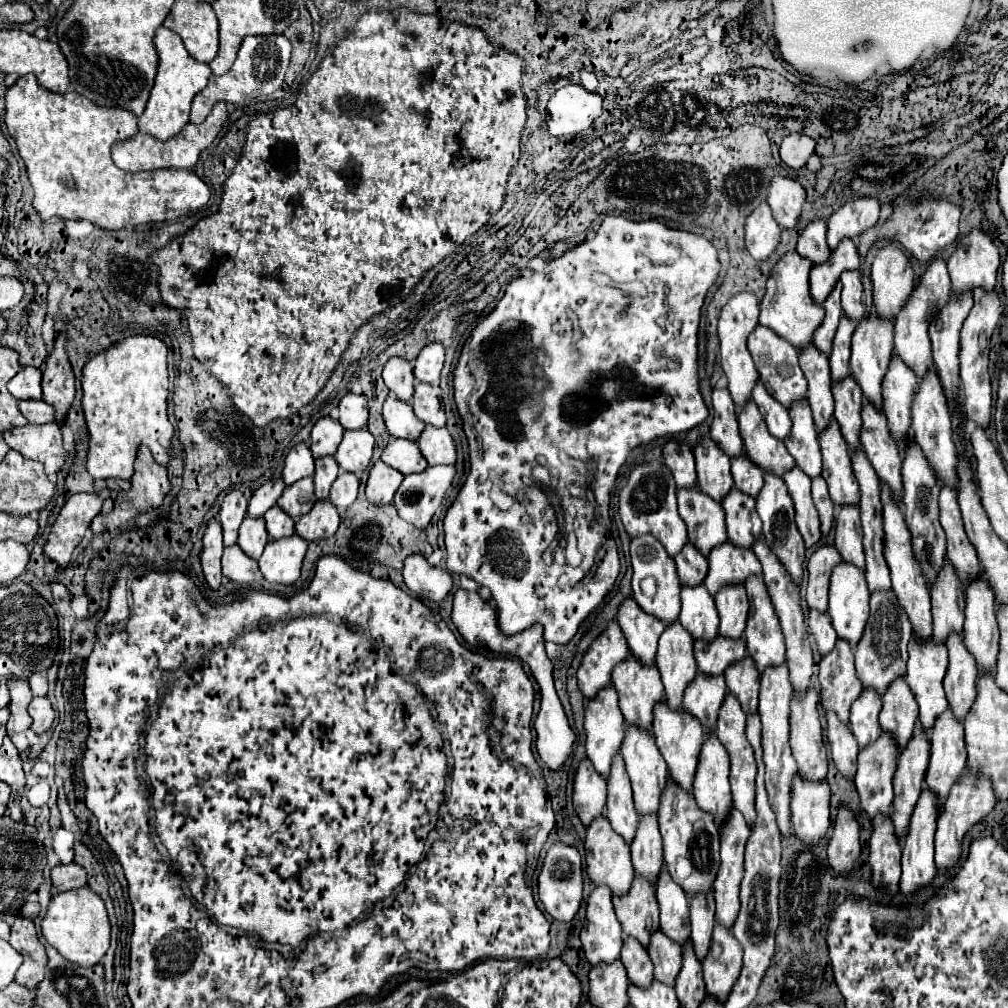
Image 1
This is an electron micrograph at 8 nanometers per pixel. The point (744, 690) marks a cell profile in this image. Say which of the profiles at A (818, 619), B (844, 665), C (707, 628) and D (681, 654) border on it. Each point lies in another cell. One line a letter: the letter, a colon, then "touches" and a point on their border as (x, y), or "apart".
A: apart
B: apart
C: apart
D: apart

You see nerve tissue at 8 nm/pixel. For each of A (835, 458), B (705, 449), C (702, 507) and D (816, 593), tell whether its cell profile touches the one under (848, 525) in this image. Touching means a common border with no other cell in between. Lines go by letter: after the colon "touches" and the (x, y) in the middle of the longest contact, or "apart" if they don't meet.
A: touches (848, 506)
B: apart
C: apart
D: touches (838, 552)

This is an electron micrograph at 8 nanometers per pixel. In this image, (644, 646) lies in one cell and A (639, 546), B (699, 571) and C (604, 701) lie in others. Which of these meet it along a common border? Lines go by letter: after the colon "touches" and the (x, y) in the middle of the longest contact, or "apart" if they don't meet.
A: touches (647, 612)
B: apart
C: apart

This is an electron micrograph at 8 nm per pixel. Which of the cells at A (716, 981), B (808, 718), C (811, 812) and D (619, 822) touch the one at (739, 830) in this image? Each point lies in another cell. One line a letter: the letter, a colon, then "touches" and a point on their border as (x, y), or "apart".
A: touches (723, 926)
B: apart
C: apart
D: apart

